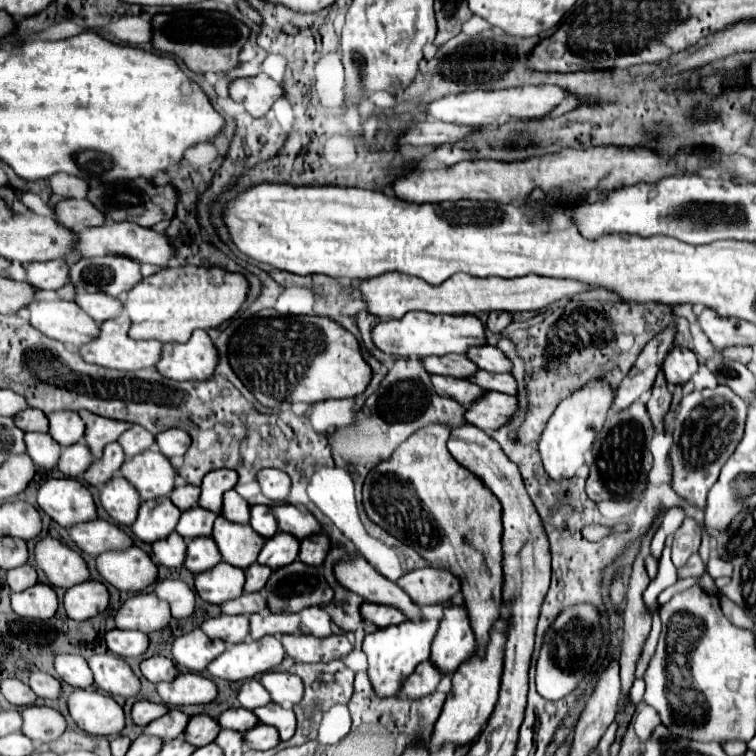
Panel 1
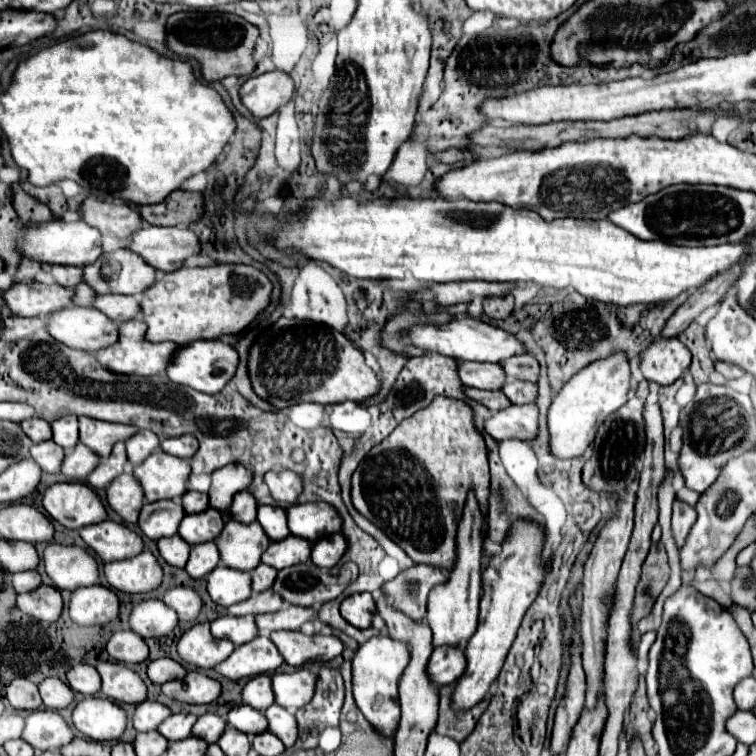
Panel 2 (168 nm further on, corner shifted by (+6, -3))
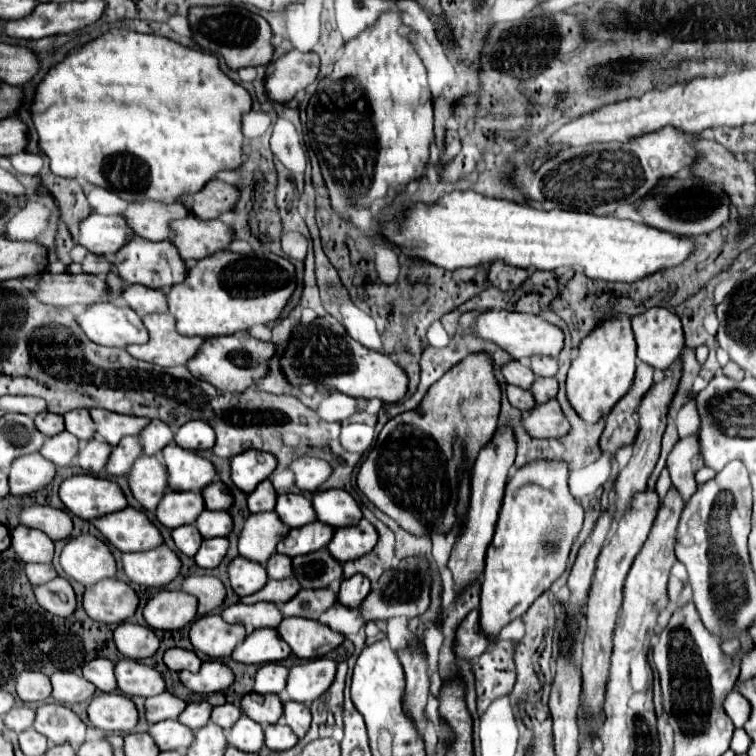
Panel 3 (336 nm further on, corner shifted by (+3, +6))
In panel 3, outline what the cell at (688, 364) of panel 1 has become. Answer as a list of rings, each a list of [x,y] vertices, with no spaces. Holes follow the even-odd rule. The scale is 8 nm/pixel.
[[[647,308],[647,312],[641,312],[639,316],[631,318],[631,330],[637,342],[637,358],[659,370],[669,368],[679,358],[679,352],[685,348],[681,320],[673,310]]]

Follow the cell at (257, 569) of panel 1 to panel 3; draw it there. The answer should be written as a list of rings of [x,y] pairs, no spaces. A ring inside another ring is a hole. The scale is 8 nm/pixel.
[[[273,554],[265,568],[267,568],[269,578],[275,578],[275,580],[283,580],[283,578],[291,578],[293,576],[291,558],[283,556],[283,554]]]

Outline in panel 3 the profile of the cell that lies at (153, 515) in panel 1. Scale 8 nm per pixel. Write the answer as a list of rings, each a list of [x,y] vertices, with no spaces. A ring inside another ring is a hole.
[[[167,492],[157,506],[157,518],[167,528],[193,524],[205,510],[201,492]]]

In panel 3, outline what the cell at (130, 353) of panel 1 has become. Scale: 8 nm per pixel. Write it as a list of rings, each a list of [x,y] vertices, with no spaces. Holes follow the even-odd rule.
[[[147,314],[143,316],[143,324],[149,330],[147,344],[133,344],[127,348],[131,356],[139,360],[147,360],[159,366],[181,366],[195,356],[203,338],[199,336],[183,336],[175,328],[175,318],[171,314]]]

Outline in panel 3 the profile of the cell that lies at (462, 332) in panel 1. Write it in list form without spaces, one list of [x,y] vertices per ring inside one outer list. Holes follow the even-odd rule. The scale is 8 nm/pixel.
[[[489,310],[483,316],[479,316],[473,326],[473,334],[499,344],[517,360],[537,356],[537,354],[557,358],[559,352],[563,350],[563,340],[565,340],[563,330],[545,322],[543,318],[535,314],[519,314],[519,312],[507,312],[507,310]]]

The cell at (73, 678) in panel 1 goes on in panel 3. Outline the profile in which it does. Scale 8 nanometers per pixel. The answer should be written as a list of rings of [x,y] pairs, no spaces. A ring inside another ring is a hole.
[[[95,658],[83,668],[83,676],[97,686],[101,692],[113,692],[117,688],[115,680],[115,662],[107,658]]]

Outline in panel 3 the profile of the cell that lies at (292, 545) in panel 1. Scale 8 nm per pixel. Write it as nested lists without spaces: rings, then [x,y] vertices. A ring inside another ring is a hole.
[[[311,522],[307,526],[301,528],[293,528],[279,544],[277,544],[277,552],[287,554],[287,556],[301,556],[301,554],[309,554],[315,550],[321,550],[329,544],[331,536],[333,536],[333,528],[327,524],[319,524],[319,522]]]

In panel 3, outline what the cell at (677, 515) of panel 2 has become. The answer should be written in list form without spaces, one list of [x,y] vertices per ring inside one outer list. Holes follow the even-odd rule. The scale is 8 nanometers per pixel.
[[[691,434],[681,438],[667,458],[673,486],[679,490],[683,500],[689,500],[697,488],[695,472],[703,468],[703,456],[699,456],[699,438]]]

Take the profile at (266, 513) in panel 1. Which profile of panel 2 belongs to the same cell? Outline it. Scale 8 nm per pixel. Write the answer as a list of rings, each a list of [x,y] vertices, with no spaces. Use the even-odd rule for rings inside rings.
[[[260,505],[258,507],[256,521],[262,525],[264,533],[272,541],[280,541],[280,539],[284,539],[284,537],[290,535],[288,523],[286,523],[286,511],[282,507],[276,507],[276,505]]]

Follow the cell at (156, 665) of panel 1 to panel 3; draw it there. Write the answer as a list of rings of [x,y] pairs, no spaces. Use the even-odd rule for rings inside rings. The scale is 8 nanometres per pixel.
[[[169,648],[163,656],[165,664],[169,670],[181,672],[181,670],[189,670],[189,672],[197,672],[201,666],[201,660],[195,652],[191,650],[183,650],[183,648]]]

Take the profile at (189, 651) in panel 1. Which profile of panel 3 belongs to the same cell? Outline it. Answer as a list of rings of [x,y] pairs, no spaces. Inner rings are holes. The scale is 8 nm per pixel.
[[[209,614],[191,624],[189,636],[195,650],[209,658],[229,658],[235,646],[245,640],[247,630],[243,624],[227,624],[219,614]]]

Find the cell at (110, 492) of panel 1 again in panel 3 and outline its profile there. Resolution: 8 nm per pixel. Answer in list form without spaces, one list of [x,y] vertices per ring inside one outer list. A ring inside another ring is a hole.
[[[139,456],[129,472],[129,488],[145,510],[155,512],[167,492],[167,468],[163,468],[163,462],[155,456]]]

